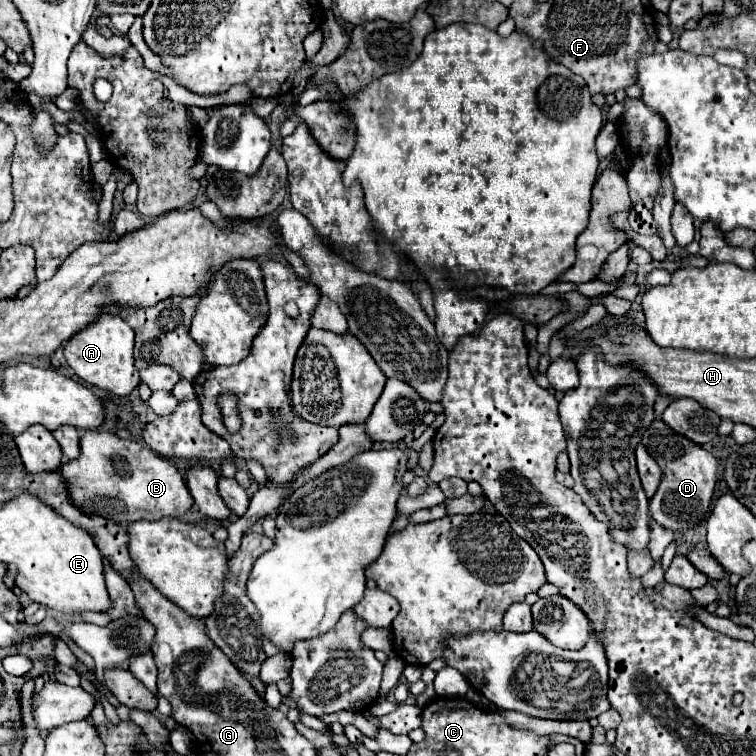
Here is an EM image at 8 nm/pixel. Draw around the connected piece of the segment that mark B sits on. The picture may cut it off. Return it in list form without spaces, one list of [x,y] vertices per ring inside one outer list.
[[[86,431],[80,441],[80,457],[62,465],[60,473],[78,509],[84,513],[100,513],[122,525],[140,519],[182,517],[194,505],[182,473],[170,461],[164,461],[164,457],[140,441],[120,439],[108,431]]]

